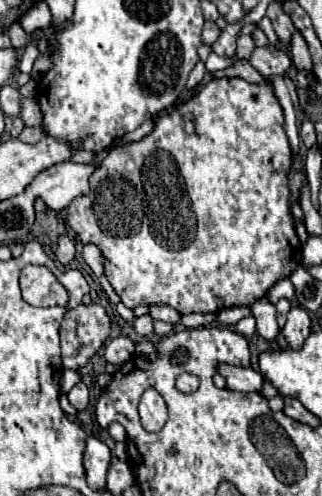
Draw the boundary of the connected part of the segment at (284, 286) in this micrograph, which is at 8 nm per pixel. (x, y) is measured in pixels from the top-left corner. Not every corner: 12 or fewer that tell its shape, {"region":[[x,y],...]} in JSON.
{"region":[[283,278],[269,290],[271,302],[295,300],[295,286]]}

